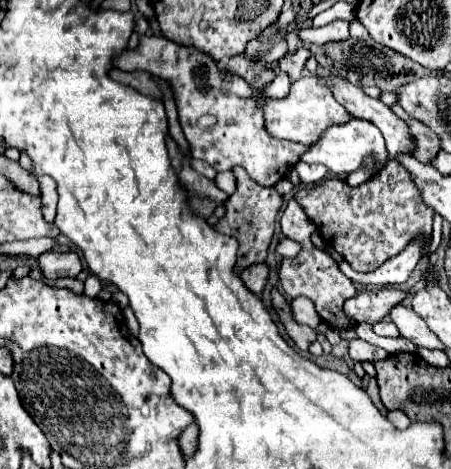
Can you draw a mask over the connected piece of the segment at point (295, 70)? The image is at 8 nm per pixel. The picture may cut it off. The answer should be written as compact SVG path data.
M307 47L297 49L295 53L291 53L291 55L287 55L287 57L283 57L283 59L279 61L279 71L287 73L291 81L297 81L297 79L299 79L299 73L301 73L301 69L303 69L303 65L305 65L305 61L309 59L309 55L311 55L311 53L309 53Z

